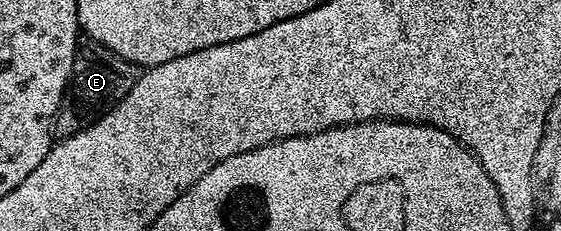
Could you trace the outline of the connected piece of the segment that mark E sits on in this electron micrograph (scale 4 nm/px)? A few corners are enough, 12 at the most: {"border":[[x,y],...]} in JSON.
{"border":[[84,41],[53,123],[67,138],[137,84],[140,67]]}

